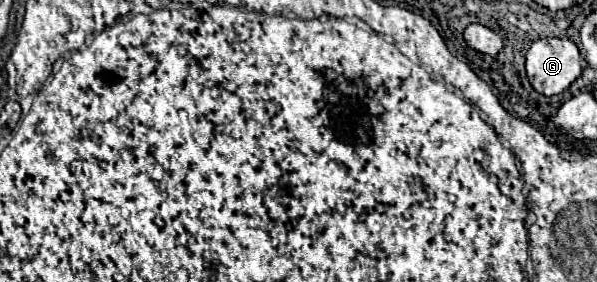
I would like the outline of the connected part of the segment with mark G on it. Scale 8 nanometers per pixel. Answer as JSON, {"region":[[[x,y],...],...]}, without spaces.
{"region":[[[543,38],[527,52],[525,70],[535,92],[555,96],[567,90],[581,76],[581,54],[567,38]]]}

